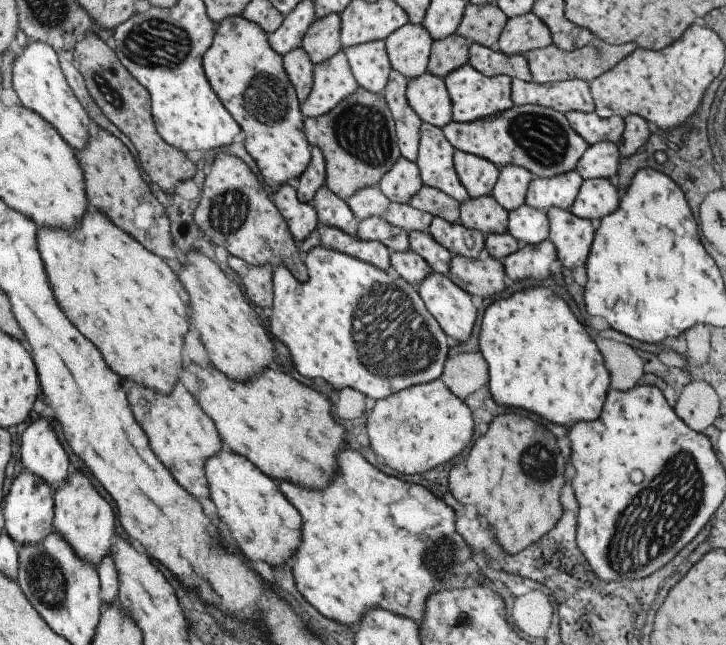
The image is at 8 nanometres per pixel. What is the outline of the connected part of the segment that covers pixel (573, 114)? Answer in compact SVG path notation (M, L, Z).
M570 111L565 115L571 127L589 145L600 141L617 143L625 129L625 119L621 116L604 118L598 116L596 112L587 113L578 111Z

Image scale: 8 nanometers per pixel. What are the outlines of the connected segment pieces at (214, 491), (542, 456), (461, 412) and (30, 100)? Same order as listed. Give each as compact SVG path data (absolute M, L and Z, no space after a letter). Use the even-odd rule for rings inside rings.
M220 451L207 460L206 478L216 512L230 538L250 560L262 560L270 566L286 564L302 544L302 518L298 510L284 498L272 478L262 474L250 460L238 454Z
M518 412L496 416L488 432L476 440L464 462L450 470L450 492L462 504L476 504L488 520L501 547L516 553L543 537L563 513L560 492L566 462L556 446L556 436Z
M436 379L429 383L420 383L378 399L374 408L367 414L367 433L372 450L384 458L384 462L404 474L422 474L424 470L444 464L458 456L464 448L470 446L470 436L474 432L473 416L468 405L450 392L443 380Z
M40 41L28 42L29 45L17 56L13 65L13 88L19 96L21 103L27 109L39 114L47 120L60 133L60 136L76 152L87 147L89 141L91 116L80 104L72 88L68 84L60 66L56 51L46 43Z

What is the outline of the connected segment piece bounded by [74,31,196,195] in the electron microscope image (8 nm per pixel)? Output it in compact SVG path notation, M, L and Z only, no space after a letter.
M94 31L76 43L75 62L84 77L92 98L100 110L126 135L138 151L140 166L148 178L169 195L174 194L177 182L192 179L196 174L196 164L179 148L168 144L156 130L151 113L151 94L131 72L120 62L114 49Z

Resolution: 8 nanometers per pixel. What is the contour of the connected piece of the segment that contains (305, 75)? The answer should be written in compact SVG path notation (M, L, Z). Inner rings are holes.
M300 46L283 56L283 65L301 103L310 94L313 85L313 60Z

